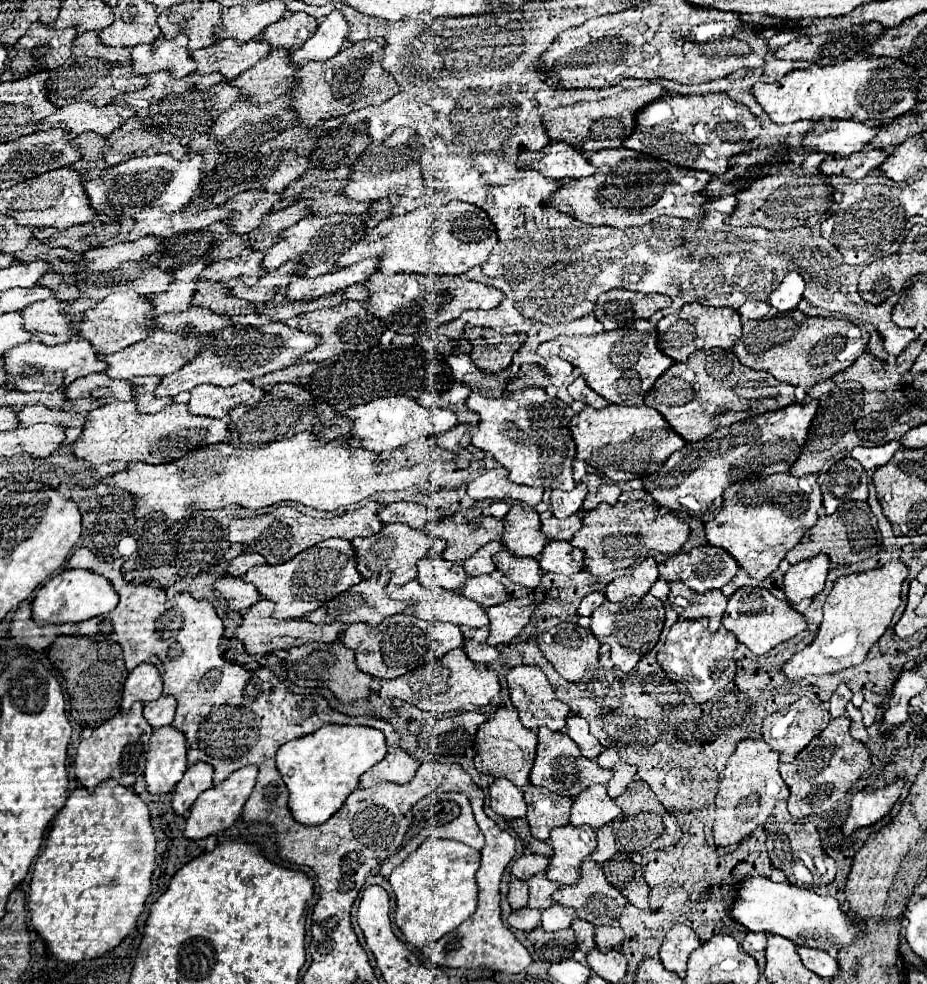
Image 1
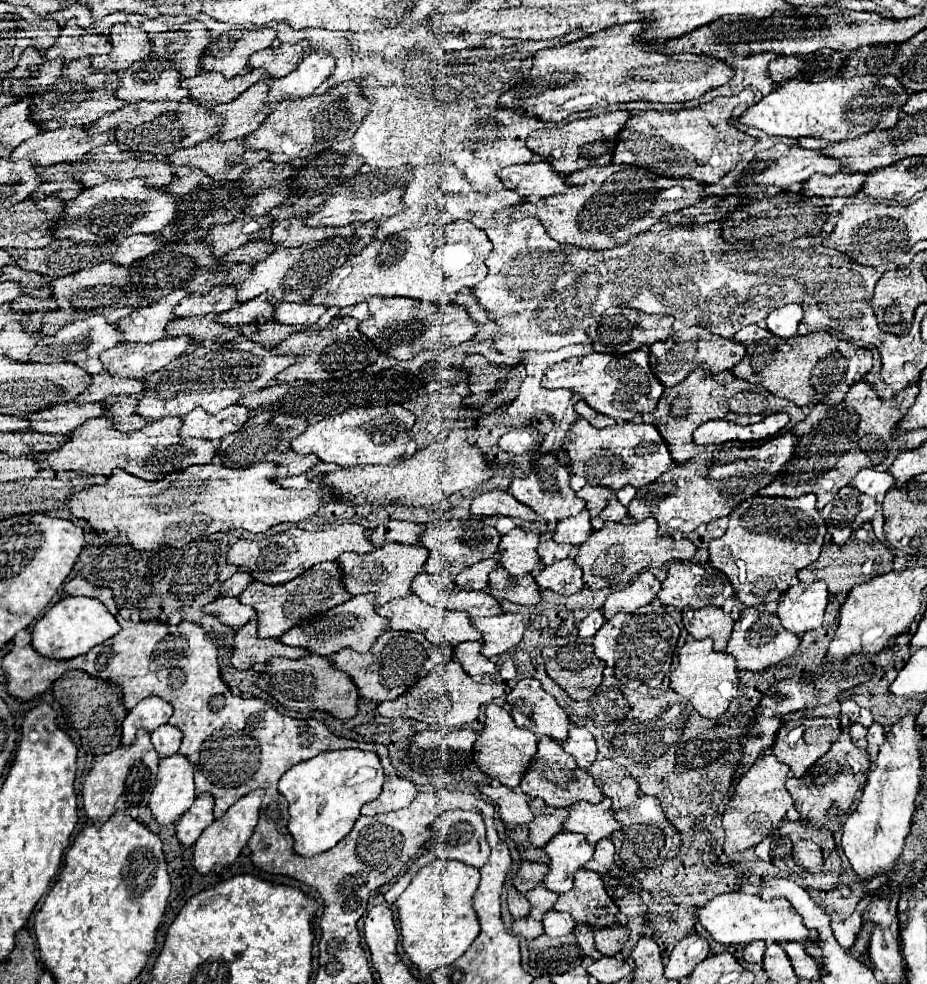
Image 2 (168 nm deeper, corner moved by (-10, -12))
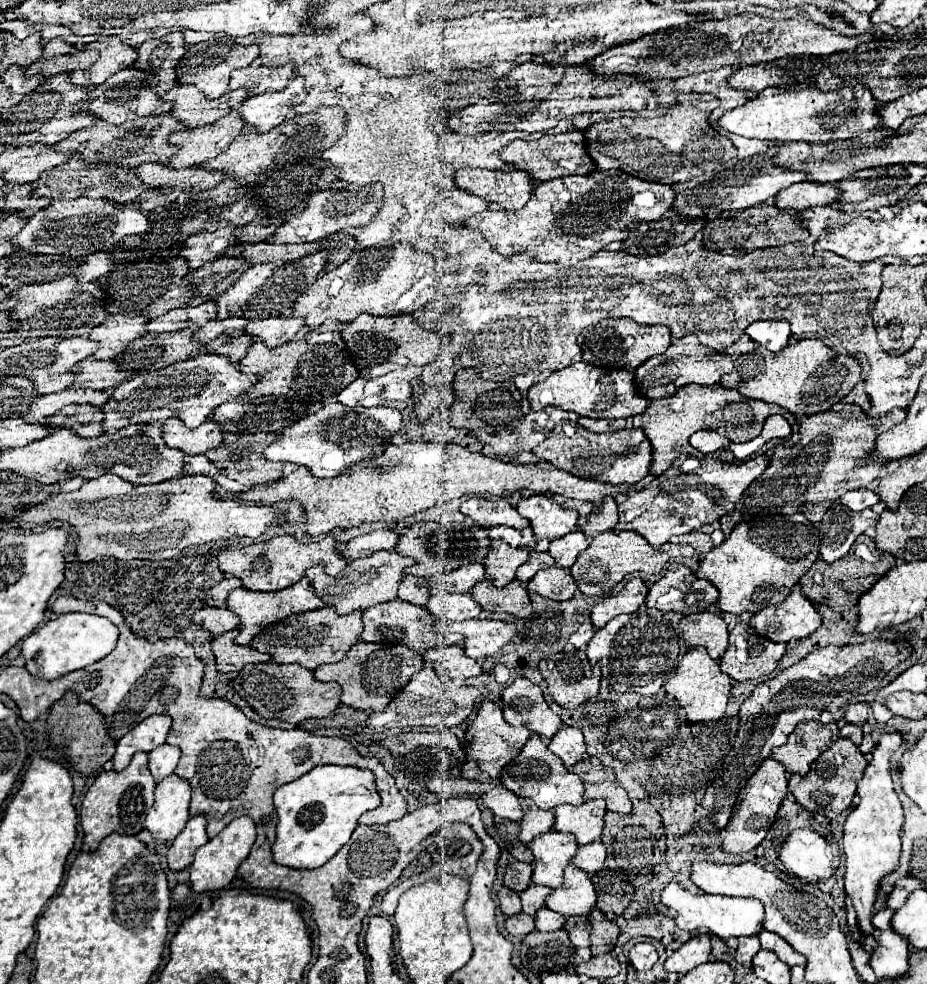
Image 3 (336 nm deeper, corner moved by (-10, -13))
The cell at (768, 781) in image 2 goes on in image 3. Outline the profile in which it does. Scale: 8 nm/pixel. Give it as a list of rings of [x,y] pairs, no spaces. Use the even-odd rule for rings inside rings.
[[[765,759],[761,767],[753,773],[753,777],[747,781],[747,785],[739,791],[733,815],[725,827],[725,839],[723,839],[723,851],[741,855],[751,849],[755,849],[767,835],[769,827],[775,821],[775,815],[787,797],[787,777],[785,777],[785,767],[775,761],[775,759]]]

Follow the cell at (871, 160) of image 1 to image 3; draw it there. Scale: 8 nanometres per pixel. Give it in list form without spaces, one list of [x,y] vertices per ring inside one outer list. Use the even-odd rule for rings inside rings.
[[[803,181],[803,183],[795,183],[783,189],[783,193],[777,195],[775,205],[781,209],[803,211],[803,209],[817,207],[817,205],[831,205],[839,195],[841,191],[833,183]]]

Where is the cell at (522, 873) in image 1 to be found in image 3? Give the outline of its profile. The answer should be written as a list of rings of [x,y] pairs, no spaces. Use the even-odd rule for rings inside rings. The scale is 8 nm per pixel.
[[[513,861],[507,865],[505,871],[505,887],[521,893],[531,885],[531,873],[533,873],[533,865],[529,863],[521,863],[521,861]]]

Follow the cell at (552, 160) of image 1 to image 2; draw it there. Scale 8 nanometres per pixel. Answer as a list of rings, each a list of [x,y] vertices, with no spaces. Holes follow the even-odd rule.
[[[527,162],[507,166],[499,172],[499,178],[507,188],[519,192],[525,198],[547,198],[567,190],[565,178],[559,176],[547,162]]]

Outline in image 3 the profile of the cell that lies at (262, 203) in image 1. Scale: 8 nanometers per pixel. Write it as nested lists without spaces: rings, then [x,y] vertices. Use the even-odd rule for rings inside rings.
[[[231,225],[221,227],[217,231],[201,231],[197,235],[191,235],[185,241],[181,257],[185,257],[191,263],[191,267],[193,267],[193,263],[197,263],[195,267],[201,267],[209,261],[215,261],[231,245],[231,241],[229,241],[231,233],[229,231],[231,231]]]

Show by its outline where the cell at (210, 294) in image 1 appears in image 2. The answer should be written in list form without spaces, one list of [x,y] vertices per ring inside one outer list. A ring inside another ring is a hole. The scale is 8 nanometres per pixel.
[[[215,314],[207,316],[193,316],[193,318],[179,318],[175,324],[169,324],[165,328],[165,338],[175,338],[175,336],[191,336],[195,340],[195,346],[213,340],[213,342],[229,342],[239,336],[239,326],[223,326],[215,322]]]

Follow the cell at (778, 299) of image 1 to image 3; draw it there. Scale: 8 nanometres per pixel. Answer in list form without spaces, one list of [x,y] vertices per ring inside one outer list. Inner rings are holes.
[[[773,319],[773,321],[755,321],[751,323],[745,333],[757,341],[759,345],[765,345],[771,351],[779,351],[789,343],[791,337],[791,329],[789,329],[789,321],[781,319]]]

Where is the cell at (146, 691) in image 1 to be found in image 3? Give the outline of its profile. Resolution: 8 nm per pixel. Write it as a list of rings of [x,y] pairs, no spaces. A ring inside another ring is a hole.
[[[149,715],[139,725],[135,725],[125,737],[119,739],[117,751],[113,757],[115,771],[125,769],[137,751],[151,751],[161,745],[169,733],[171,717],[167,715]]]

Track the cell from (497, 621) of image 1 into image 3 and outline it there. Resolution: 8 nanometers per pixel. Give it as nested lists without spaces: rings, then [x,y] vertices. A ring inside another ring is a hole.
[[[467,619],[449,625],[449,631],[461,633],[465,637],[465,653],[473,659],[485,659],[495,655],[505,643],[509,643],[519,627],[507,621],[491,621],[491,619]]]

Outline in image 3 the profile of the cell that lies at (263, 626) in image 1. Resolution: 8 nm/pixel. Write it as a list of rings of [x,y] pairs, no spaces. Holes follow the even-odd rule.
[[[233,629],[229,633],[223,633],[215,637],[213,641],[213,653],[217,659],[217,669],[223,673],[241,671],[249,663],[267,663],[271,661],[271,655],[259,653],[253,647],[243,647],[235,643],[235,637],[239,635],[239,629]]]

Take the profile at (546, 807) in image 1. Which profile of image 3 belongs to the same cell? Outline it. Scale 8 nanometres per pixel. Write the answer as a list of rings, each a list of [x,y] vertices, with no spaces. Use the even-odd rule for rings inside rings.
[[[521,799],[521,809],[525,811],[525,817],[521,819],[521,829],[519,829],[519,839],[527,845],[533,841],[539,833],[547,833],[555,825],[555,813],[553,811],[543,811],[533,805],[531,799]]]

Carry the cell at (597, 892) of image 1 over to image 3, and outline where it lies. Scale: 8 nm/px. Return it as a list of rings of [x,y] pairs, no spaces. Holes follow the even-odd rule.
[[[569,865],[565,869],[565,883],[559,889],[553,889],[547,897],[545,905],[551,911],[557,911],[565,917],[571,915],[583,915],[587,917],[597,903],[595,887],[589,879],[589,875],[575,865]]]

